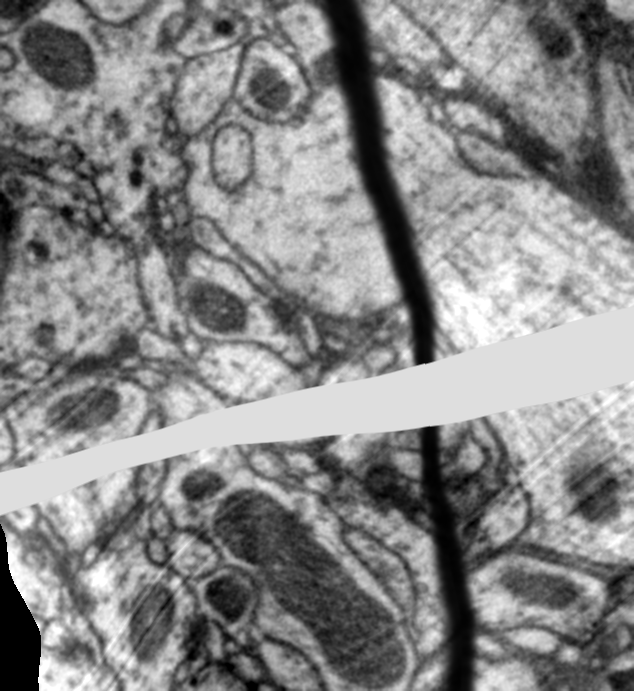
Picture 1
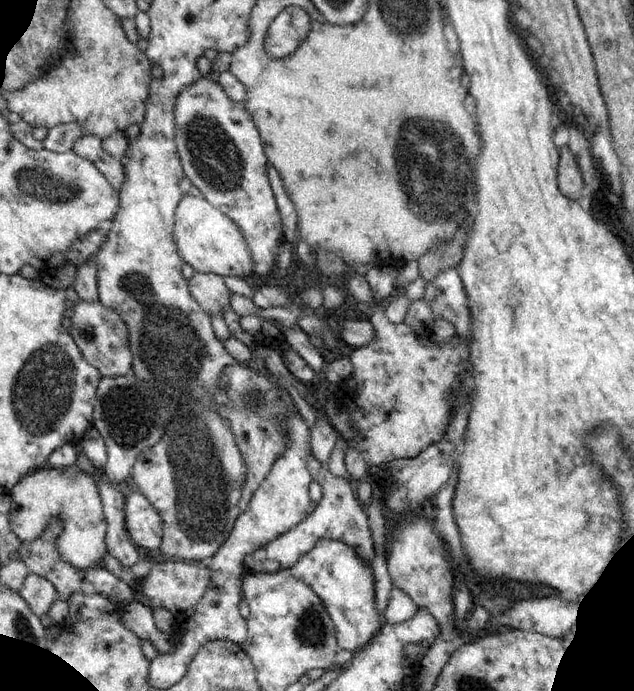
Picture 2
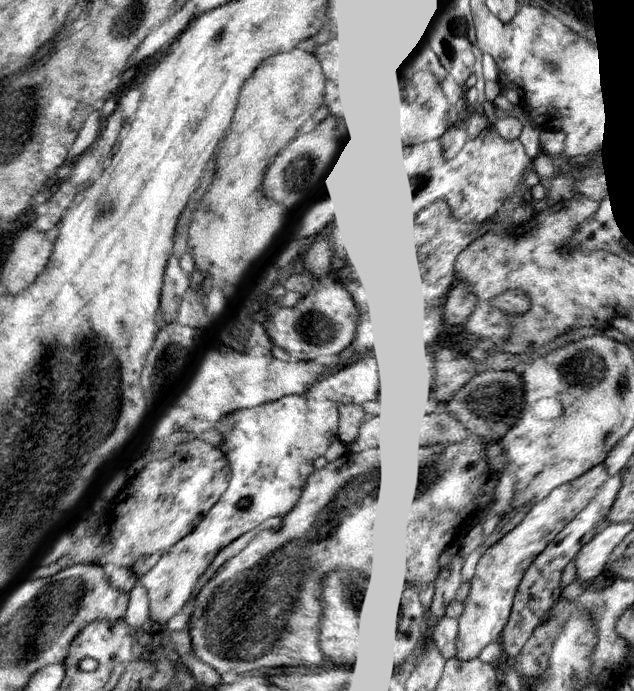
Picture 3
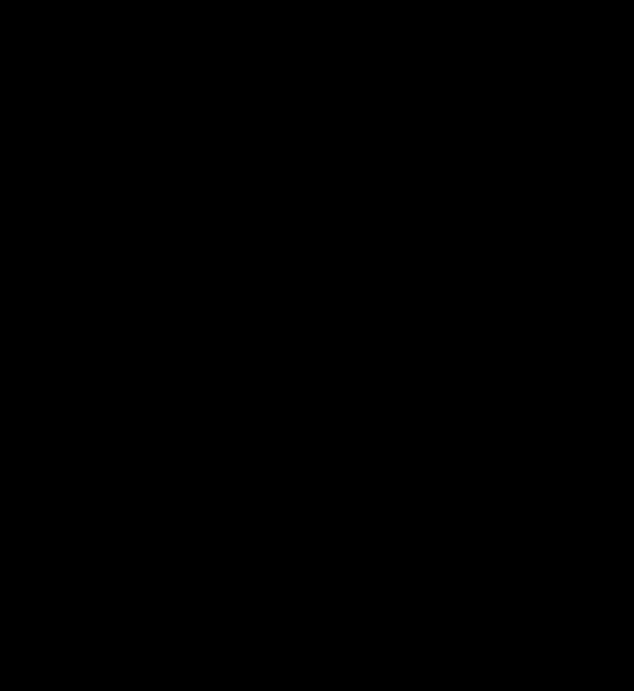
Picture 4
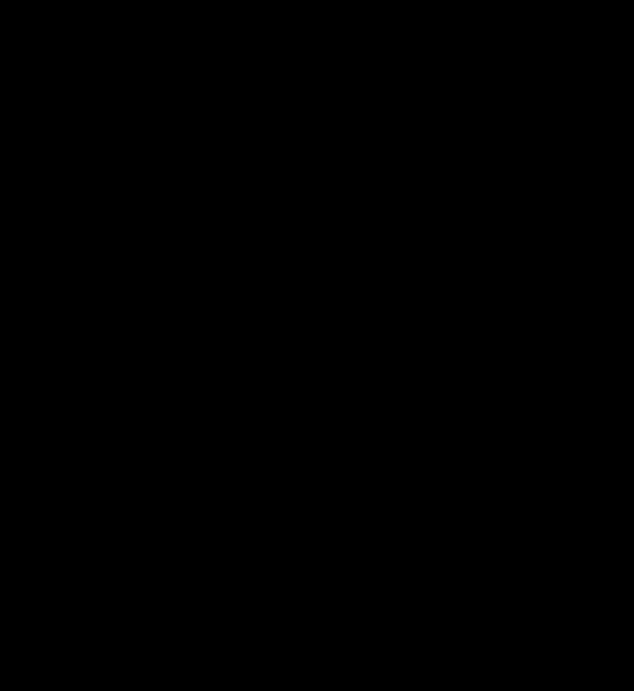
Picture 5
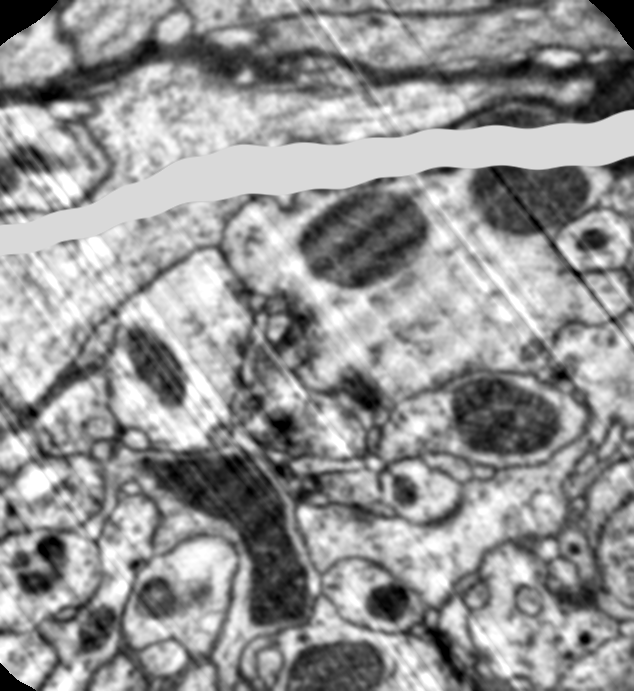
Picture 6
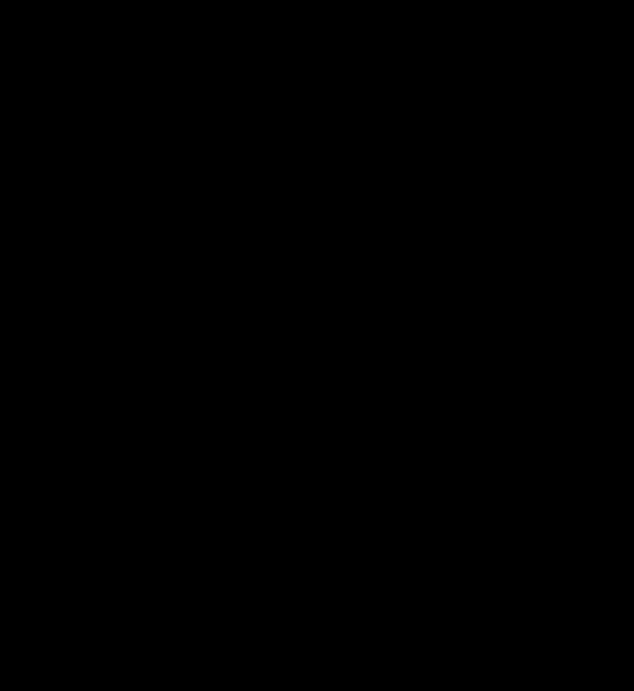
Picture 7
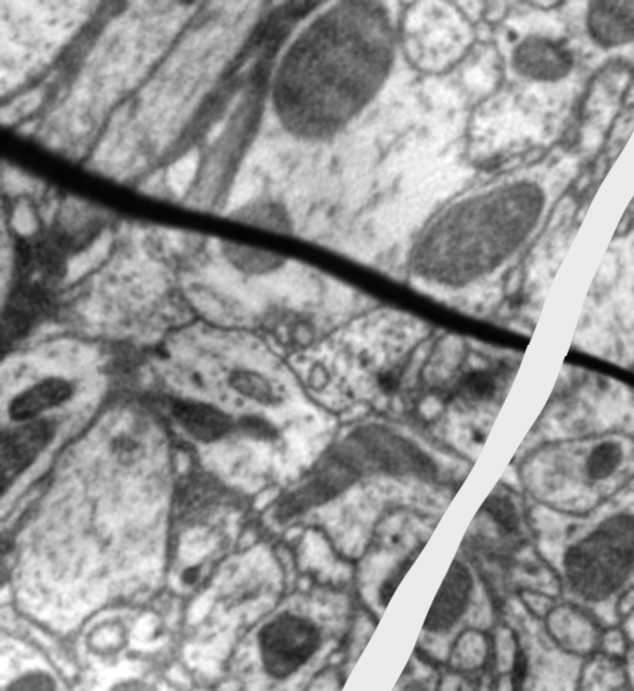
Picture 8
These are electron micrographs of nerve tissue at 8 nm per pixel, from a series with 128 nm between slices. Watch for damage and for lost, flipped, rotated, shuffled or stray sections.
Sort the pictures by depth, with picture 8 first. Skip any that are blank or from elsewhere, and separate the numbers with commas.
8, 6, 2, 1, 3

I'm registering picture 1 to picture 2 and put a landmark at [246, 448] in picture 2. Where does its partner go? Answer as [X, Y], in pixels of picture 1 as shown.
[385, 585]

